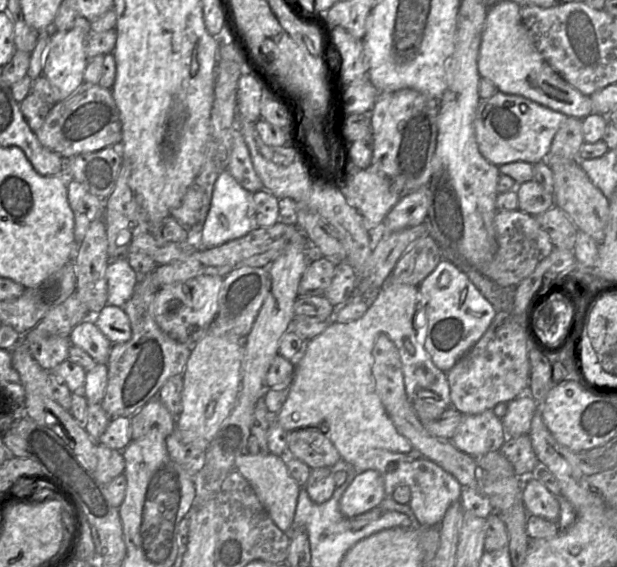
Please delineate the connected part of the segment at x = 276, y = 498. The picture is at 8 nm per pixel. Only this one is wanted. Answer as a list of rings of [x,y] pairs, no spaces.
[[[246,452],[236,460],[236,471],[251,485],[276,526],[285,534],[290,535],[301,487],[290,475],[286,457],[272,453],[255,455]]]

